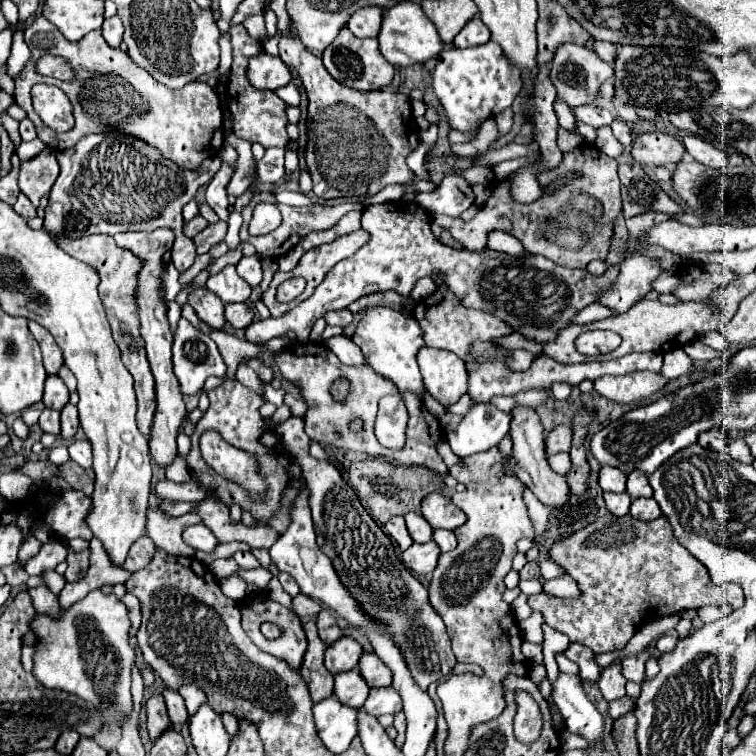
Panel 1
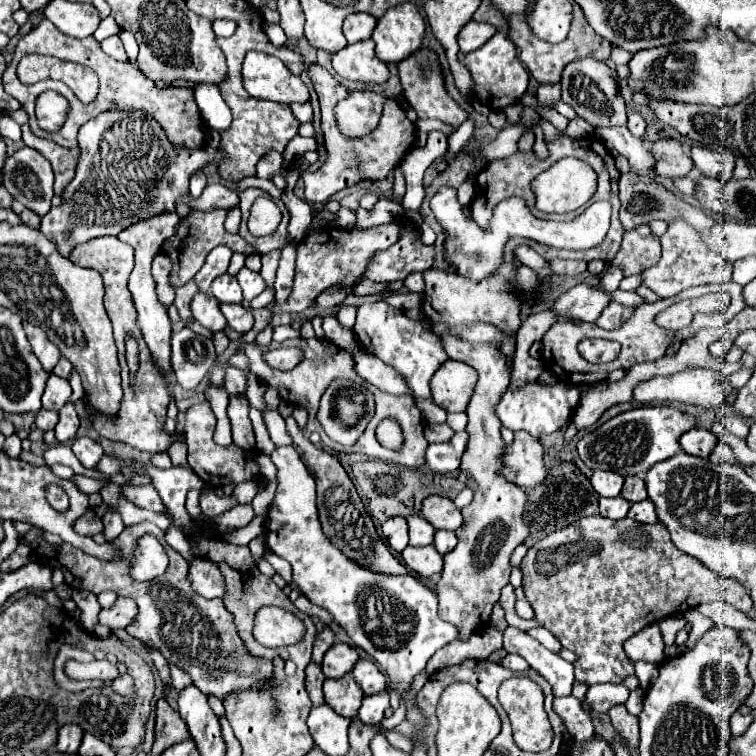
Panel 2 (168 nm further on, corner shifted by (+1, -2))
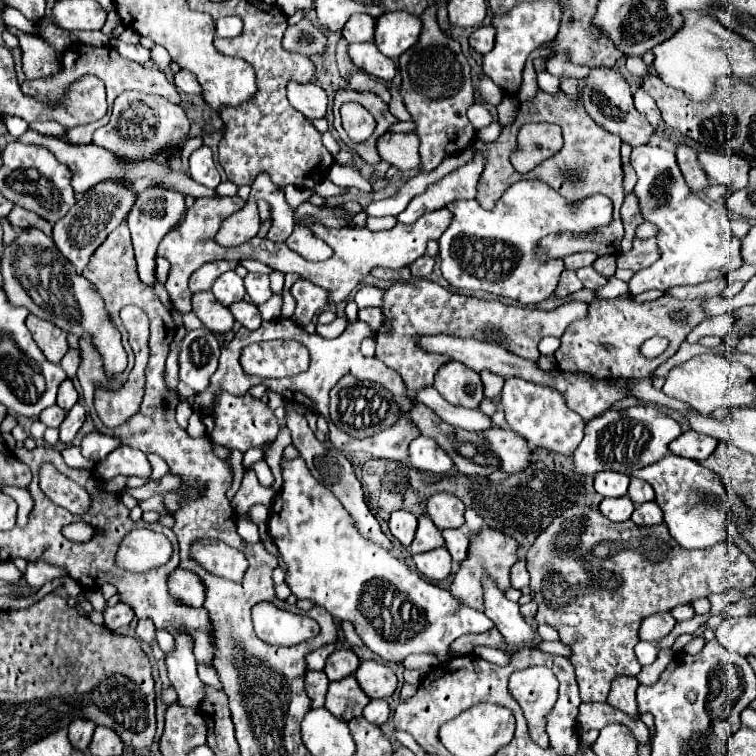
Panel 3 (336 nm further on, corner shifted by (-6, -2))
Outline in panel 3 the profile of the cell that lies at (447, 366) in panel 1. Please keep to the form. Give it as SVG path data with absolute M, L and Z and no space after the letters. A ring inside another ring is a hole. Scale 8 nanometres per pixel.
M449 361L437 371L433 387L451 405L477 409L483 401L483 383L479 373L457 361Z

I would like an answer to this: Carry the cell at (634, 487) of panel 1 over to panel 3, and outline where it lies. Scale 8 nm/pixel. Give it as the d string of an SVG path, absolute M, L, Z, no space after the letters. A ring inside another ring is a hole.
M631 479L629 483L629 493L631 501L635 505L641 505L641 503L647 503L647 501L653 501L655 499L655 493L653 493L653 487L647 483L647 481L641 481L641 479Z

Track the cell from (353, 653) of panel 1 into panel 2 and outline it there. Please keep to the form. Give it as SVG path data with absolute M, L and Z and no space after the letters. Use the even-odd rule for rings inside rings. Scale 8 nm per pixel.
M334 643L322 661L322 671L326 677L344 677L352 671L358 661L358 651L346 643Z

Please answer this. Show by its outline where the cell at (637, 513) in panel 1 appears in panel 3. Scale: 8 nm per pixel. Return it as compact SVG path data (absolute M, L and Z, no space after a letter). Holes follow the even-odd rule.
M651 501L651 503L639 505L639 507L633 511L631 521L633 521L635 525L659 525L659 523L663 523L663 513L661 513L659 505L657 505L655 501Z

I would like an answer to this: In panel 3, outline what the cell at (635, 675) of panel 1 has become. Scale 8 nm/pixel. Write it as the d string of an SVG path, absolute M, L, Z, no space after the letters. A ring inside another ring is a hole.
M659 613L659 615L651 615L641 623L641 631L639 637L643 641L657 641L663 639L665 635L671 633L671 629L675 627L675 619L671 613Z

